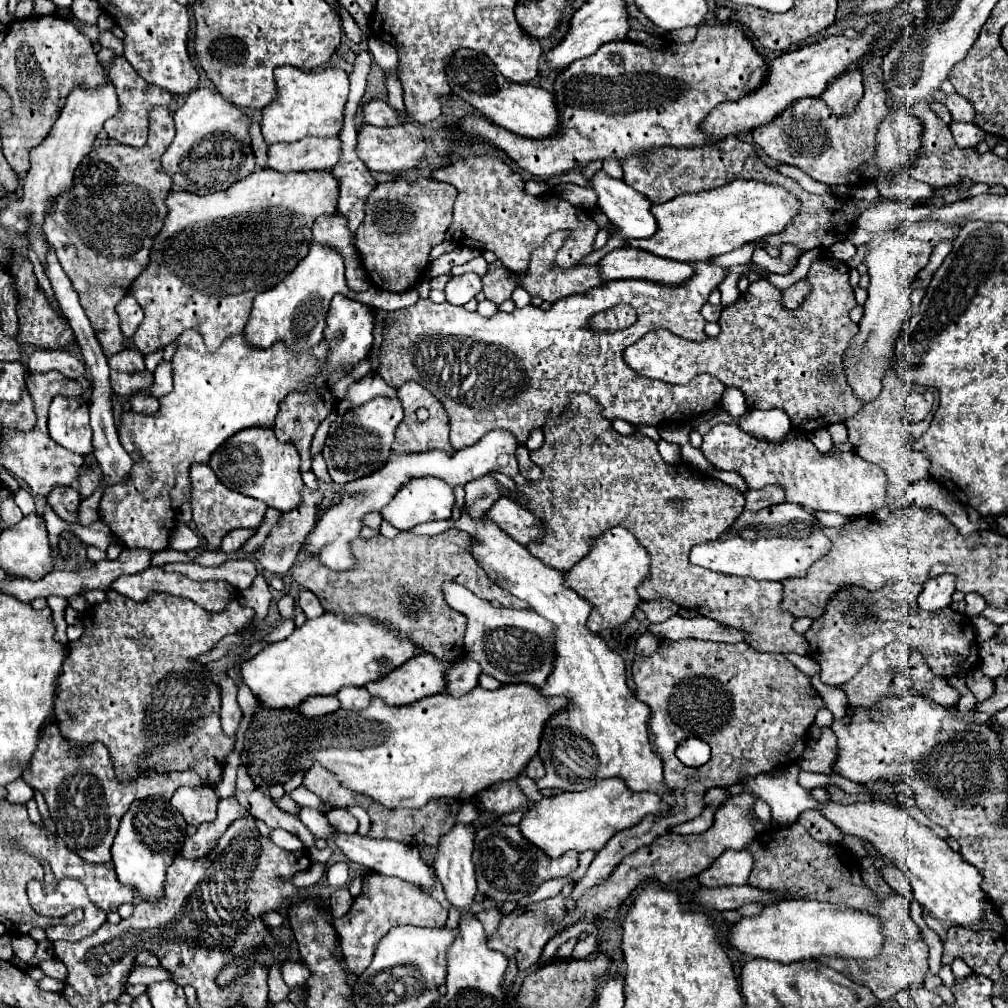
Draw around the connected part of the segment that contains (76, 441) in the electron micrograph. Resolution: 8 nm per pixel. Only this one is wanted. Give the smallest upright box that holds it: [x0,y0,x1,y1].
[48,397,94,455]

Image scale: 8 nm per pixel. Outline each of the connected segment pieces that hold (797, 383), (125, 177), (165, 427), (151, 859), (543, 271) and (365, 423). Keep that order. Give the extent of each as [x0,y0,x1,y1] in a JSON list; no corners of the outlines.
[[624,257,866,433],[44,107,176,357],[100,329,350,551],[112,799,186,903],[520,231,602,303],[322,397,404,485]]

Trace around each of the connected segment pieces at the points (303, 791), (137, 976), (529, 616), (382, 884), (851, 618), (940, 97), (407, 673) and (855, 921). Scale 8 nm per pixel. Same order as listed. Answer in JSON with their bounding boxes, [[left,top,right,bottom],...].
[[290,787,332,813],[124,965,170,991],[442,581,554,685],[334,873,448,973],[804,585,978,685],[936,91,974,123],[366,653,454,707],[730,899,884,963]]

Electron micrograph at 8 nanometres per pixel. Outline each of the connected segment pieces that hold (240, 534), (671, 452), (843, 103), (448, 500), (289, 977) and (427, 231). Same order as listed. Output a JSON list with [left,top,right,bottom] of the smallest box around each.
[[220,529,254,553],[658,439,680,463],[822,69,862,117],[380,477,454,531],[282,957,312,988],[356,177,458,293]]

